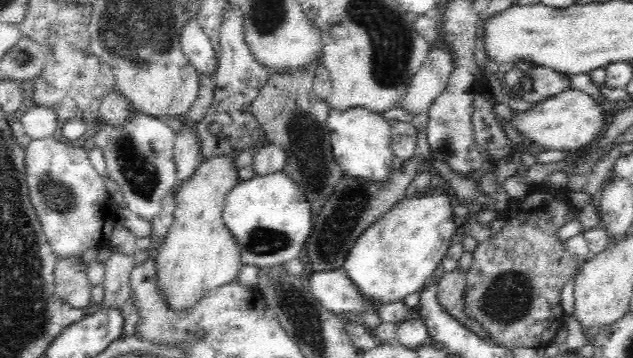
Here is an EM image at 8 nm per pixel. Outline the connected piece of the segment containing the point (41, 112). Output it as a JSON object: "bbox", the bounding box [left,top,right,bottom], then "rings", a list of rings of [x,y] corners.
{"bbox":[21,105,58,139],"rings":[[[36,105],[30,107],[21,116],[21,123],[31,139],[53,136],[58,130],[58,118],[52,107]]]}

